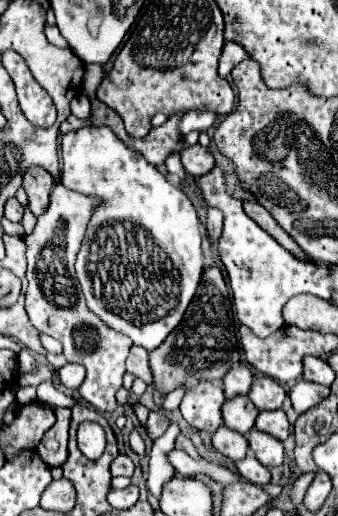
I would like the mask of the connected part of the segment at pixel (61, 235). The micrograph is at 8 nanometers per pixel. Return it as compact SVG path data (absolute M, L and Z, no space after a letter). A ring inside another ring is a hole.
M62 185L54 187L46 213L38 217L34 231L24 237L28 259L26 311L30 323L40 333L46 333L62 343L64 357L70 363L80 363L86 367L86 379L78 387L78 393L96 411L106 413L116 411L118 407L114 395L122 387L122 375L126 371L124 361L128 357L132 341L126 335L102 325L102 321L98 321L98 317L90 313L74 273L74 261L94 205L98 205L94 197L74 193L70 189L64 189Z

